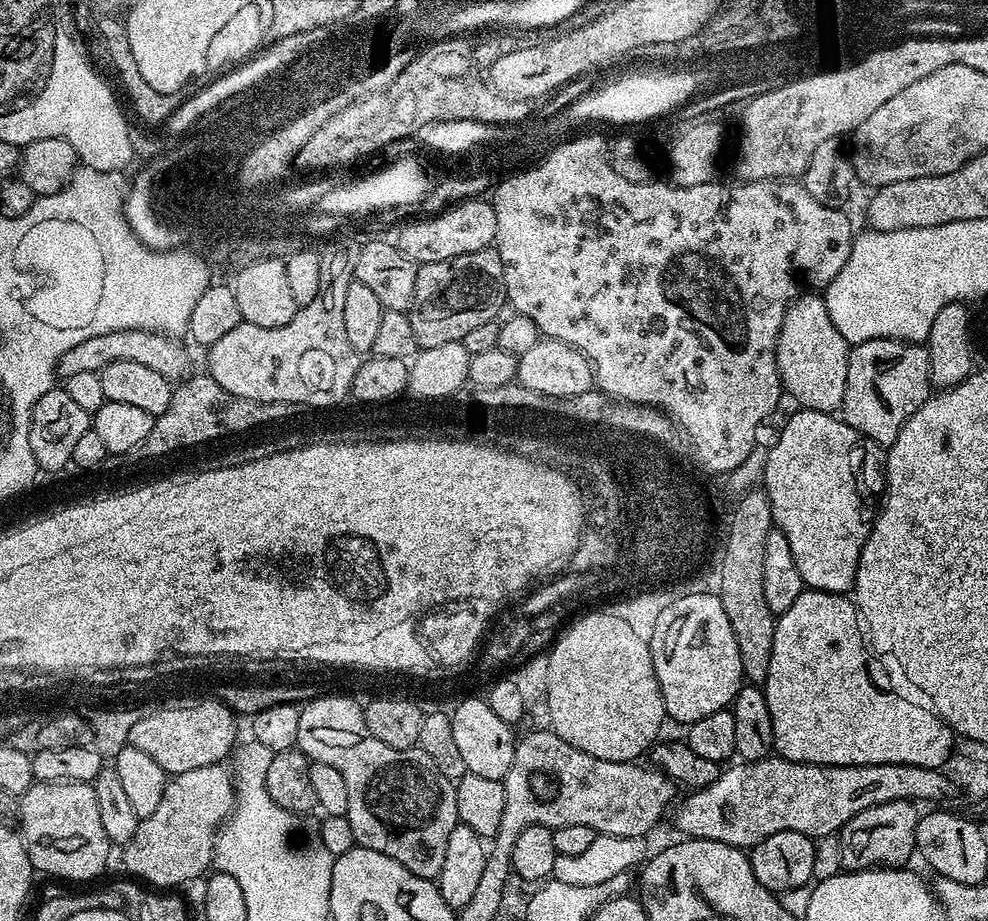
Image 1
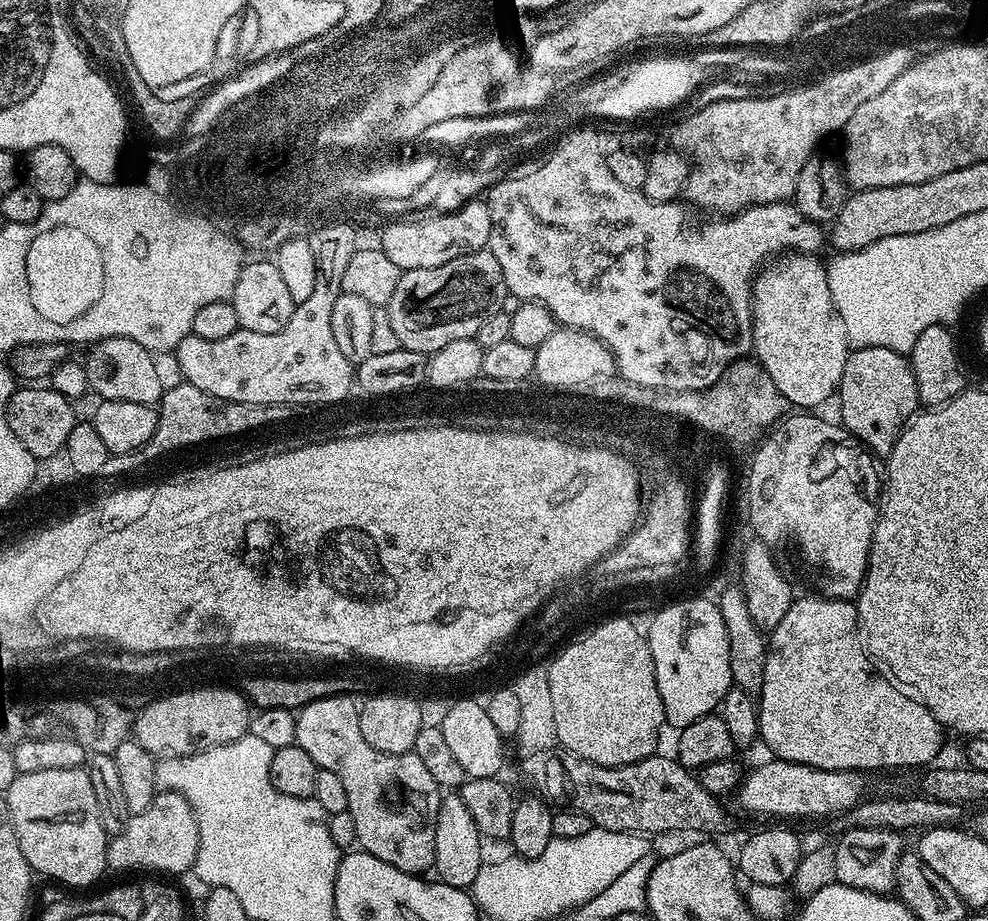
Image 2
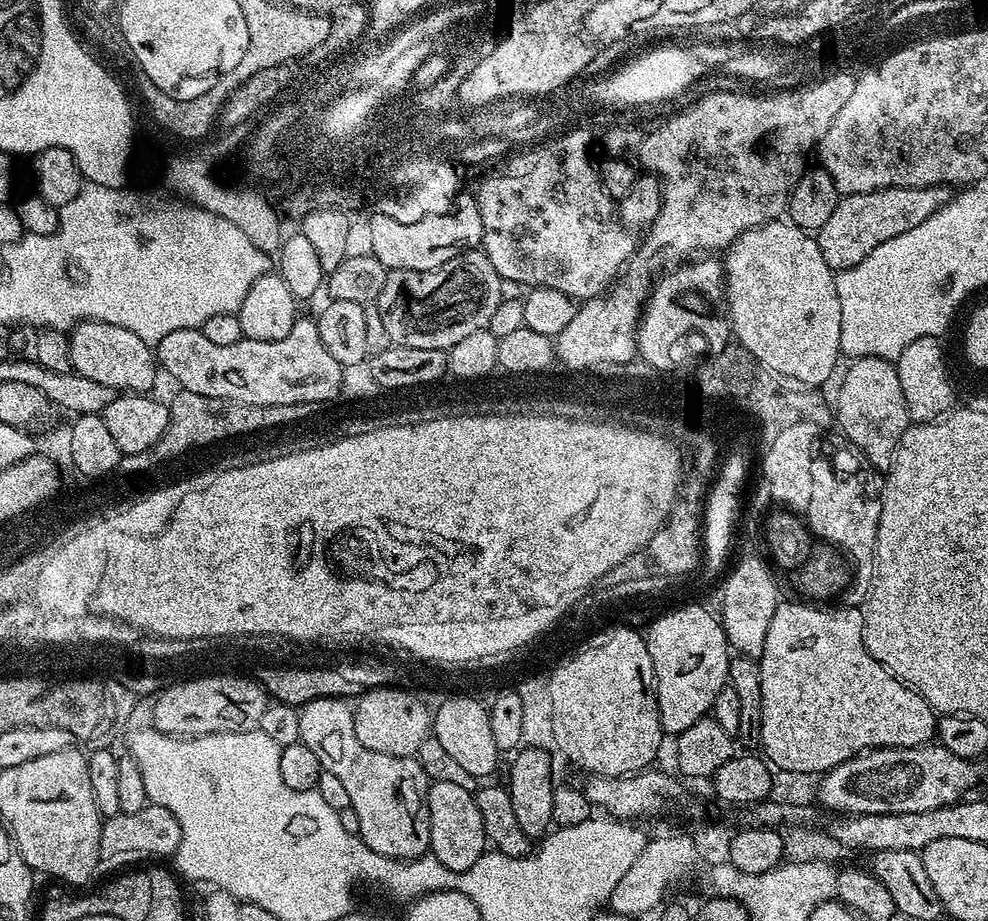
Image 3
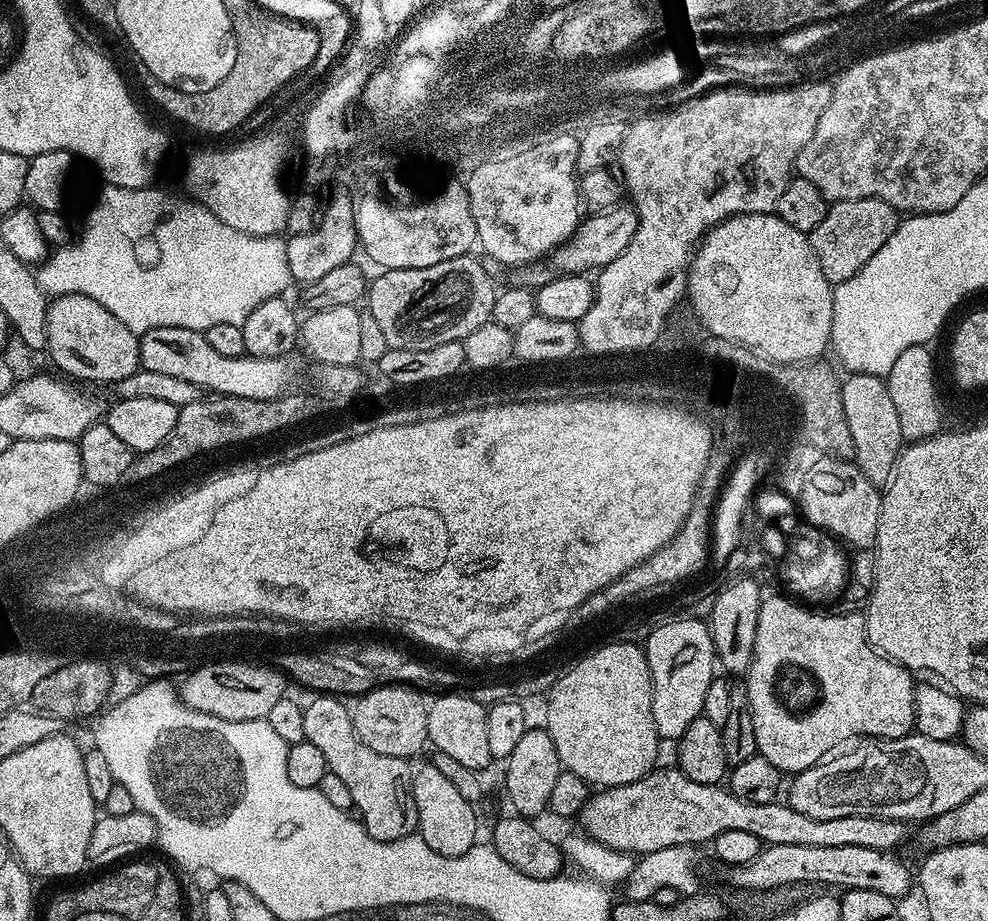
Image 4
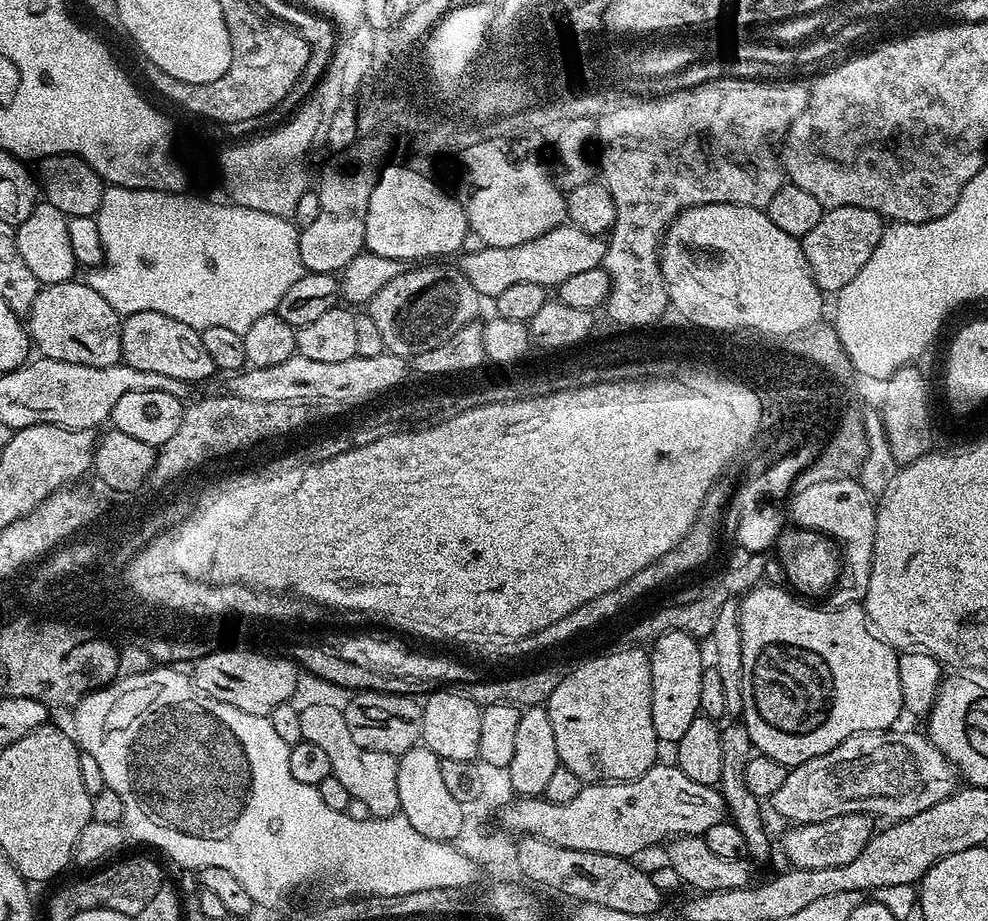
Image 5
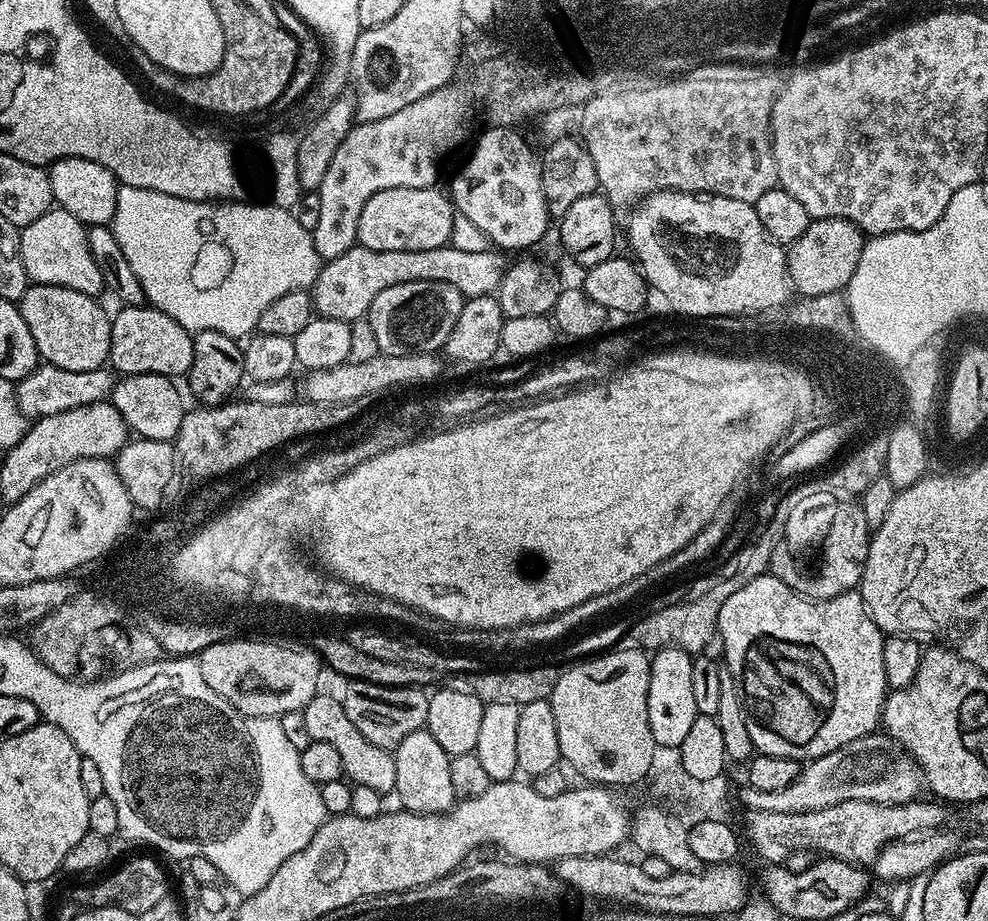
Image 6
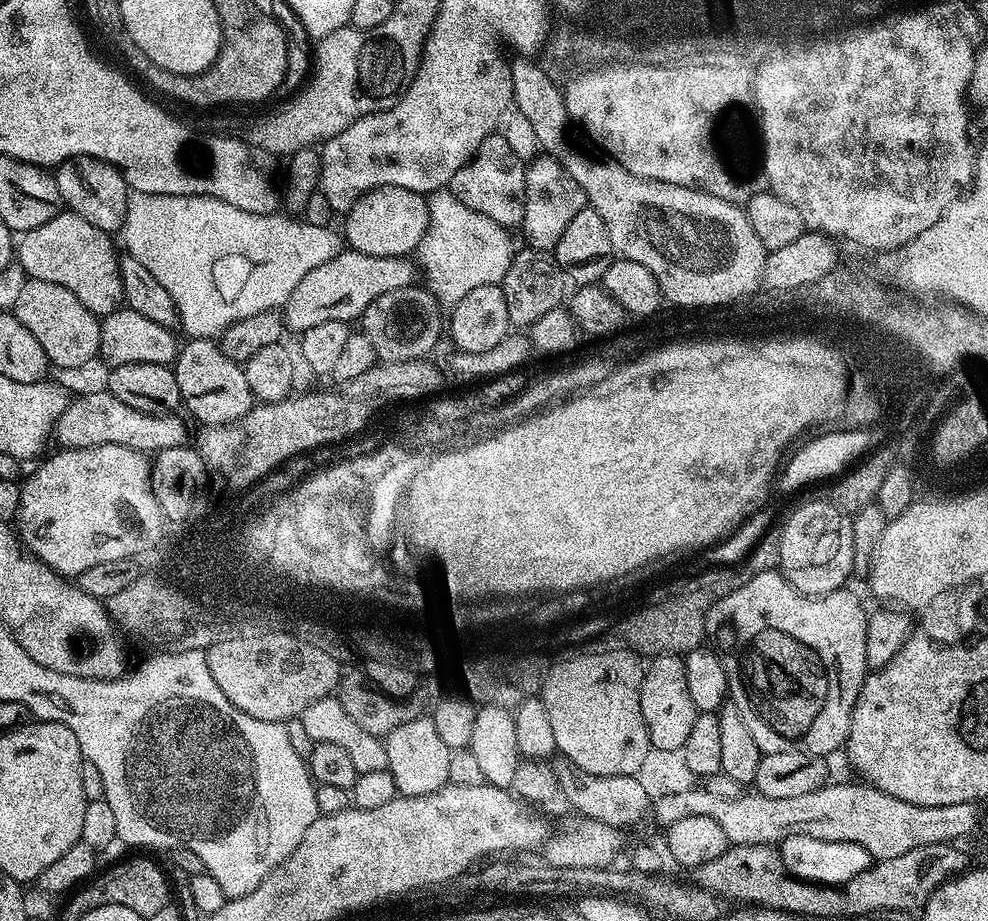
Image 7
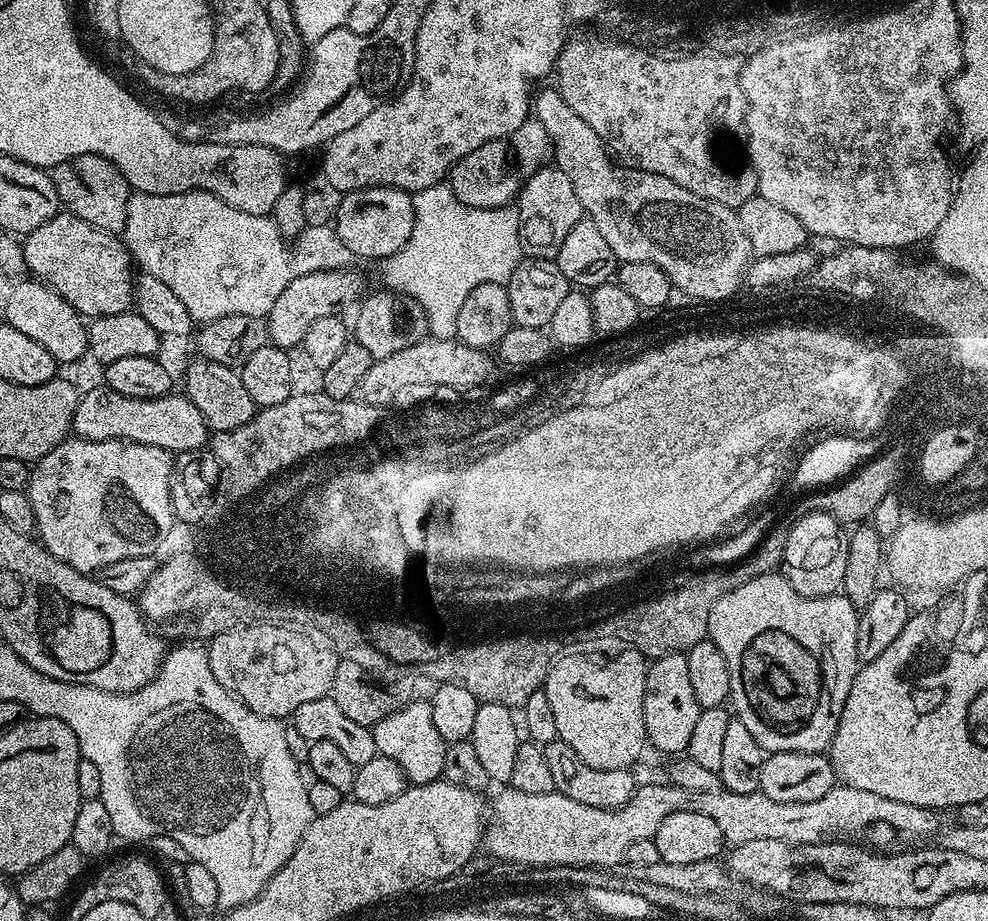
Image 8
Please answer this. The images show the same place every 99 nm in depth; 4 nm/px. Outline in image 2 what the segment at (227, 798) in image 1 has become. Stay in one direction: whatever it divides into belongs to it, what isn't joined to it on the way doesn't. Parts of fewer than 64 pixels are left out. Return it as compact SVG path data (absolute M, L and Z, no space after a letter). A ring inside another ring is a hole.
M157 791L142 814L129 815L126 826L108 841L108 868L145 868L148 872L189 871L198 854L198 822L190 802L180 792Z

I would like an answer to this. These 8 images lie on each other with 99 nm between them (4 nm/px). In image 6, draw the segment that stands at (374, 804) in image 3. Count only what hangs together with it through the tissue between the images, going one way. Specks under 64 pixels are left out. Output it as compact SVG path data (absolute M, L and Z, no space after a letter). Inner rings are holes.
M318 694L302 711L306 718L306 730L310 734L310 738L318 742L330 742L330 746L334 746L334 750L338 750L338 755L342 758L344 776L353 785L368 786L370 790L378 790L381 794L391 793L395 789L395 755L387 748L374 746L374 742L366 742L366 738L362 738L362 734L358 734L354 722L350 722L350 718L346 718L344 705L337 697L335 700L332 696Z

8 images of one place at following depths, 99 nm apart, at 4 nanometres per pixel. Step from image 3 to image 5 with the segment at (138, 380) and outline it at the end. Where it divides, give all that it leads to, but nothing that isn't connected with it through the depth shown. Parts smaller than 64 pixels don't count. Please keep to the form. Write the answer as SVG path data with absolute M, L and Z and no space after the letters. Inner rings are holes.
M80 278L43 285L38 298L34 298L34 306L30 306L30 310L26 314L28 335L39 355L46 359L77 363L78 366L108 367L121 363L121 323L121 313L116 312L114 306L110 306L110 302L106 302L106 298L102 298L102 294L98 294L98 290L94 290Z

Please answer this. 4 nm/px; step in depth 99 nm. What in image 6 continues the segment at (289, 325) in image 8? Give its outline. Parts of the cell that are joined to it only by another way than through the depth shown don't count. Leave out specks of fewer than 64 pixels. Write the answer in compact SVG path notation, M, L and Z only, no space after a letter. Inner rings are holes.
M353 246L346 254L327 261L310 289L315 311L326 318L349 322L367 317L370 302L389 286L402 282L450 282L465 298L491 296L499 288L506 261L500 250L458 250L451 246L434 250L370 250Z

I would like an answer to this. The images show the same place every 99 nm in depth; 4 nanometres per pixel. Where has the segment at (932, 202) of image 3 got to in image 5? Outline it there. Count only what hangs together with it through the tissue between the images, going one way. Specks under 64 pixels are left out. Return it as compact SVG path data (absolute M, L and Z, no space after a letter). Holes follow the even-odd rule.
M860 206L827 209L824 216L818 218L818 226L814 226L814 230L810 230L810 234L800 240L806 262L810 266L810 274L820 291L835 294L841 292L846 282L854 282L858 270L862 270L870 254L874 254L874 246L878 246L885 227L884 217L874 210L862 210Z

